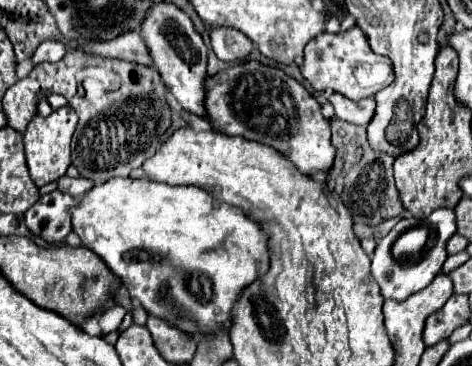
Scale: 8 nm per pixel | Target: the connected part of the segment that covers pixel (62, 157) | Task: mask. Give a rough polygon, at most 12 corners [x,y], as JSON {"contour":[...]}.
{"contour":[[70,106],[34,116],[24,132],[40,188],[66,174],[78,116]]}

